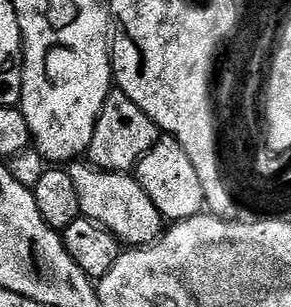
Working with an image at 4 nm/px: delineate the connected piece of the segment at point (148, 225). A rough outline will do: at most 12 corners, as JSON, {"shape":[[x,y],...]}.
{"shape":[[89,161],[68,170],[83,216],[127,248],[164,220],[133,174]]}

